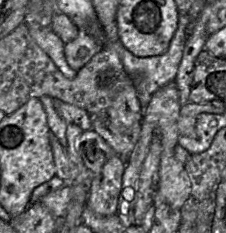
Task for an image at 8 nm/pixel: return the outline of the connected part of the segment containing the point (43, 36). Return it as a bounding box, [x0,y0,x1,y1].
[25,22,77,79]

